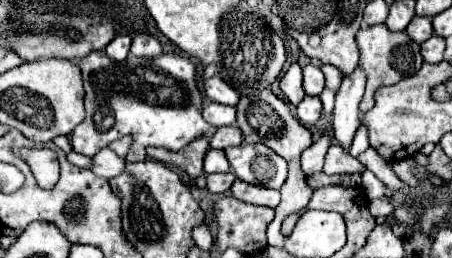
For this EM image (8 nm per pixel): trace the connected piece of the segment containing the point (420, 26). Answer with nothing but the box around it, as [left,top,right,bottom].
[406,16,434,44]

